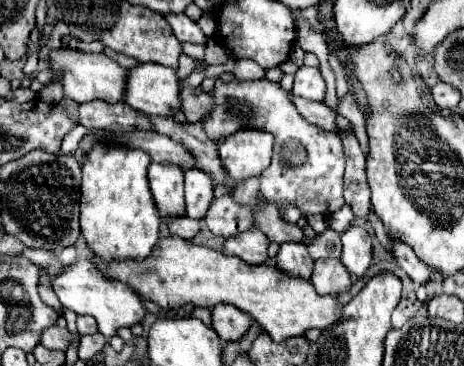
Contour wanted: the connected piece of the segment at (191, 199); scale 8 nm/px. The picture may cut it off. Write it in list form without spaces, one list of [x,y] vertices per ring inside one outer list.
[[[185,170],[185,214],[189,218],[203,218],[213,200],[213,180],[197,170]]]

